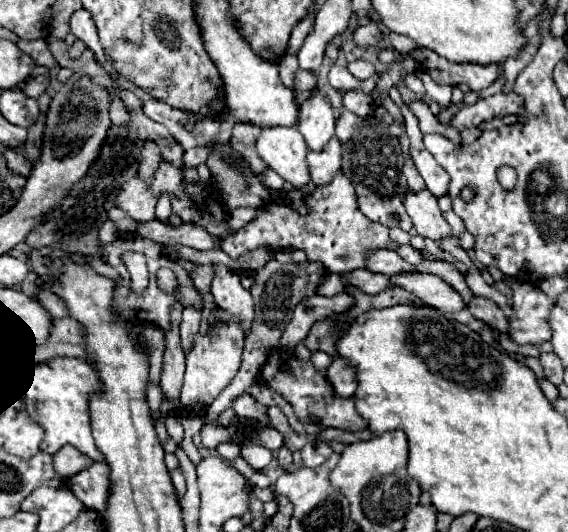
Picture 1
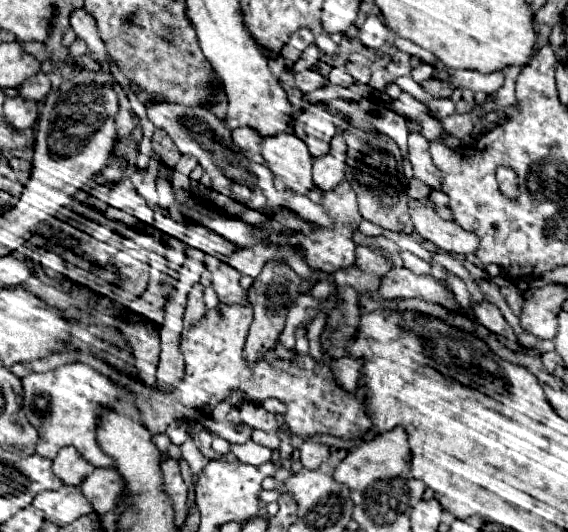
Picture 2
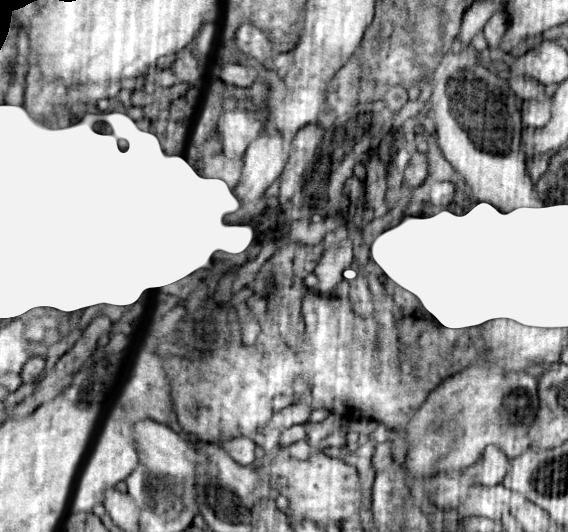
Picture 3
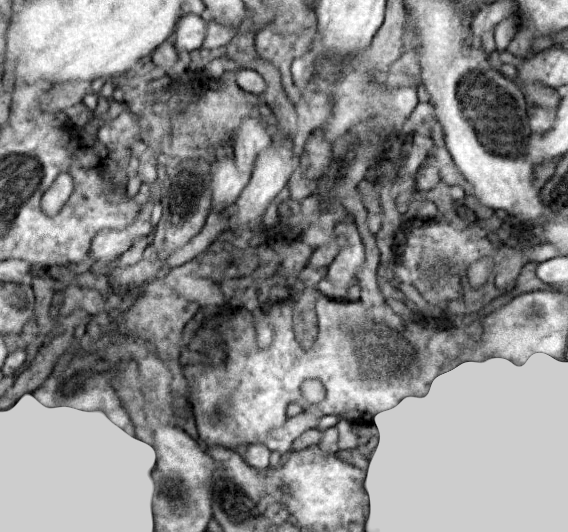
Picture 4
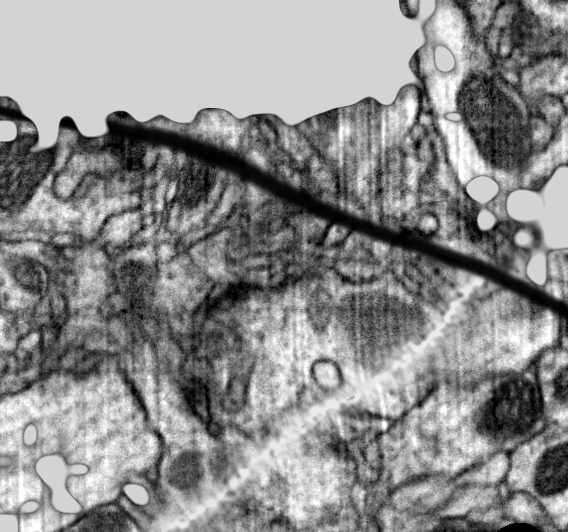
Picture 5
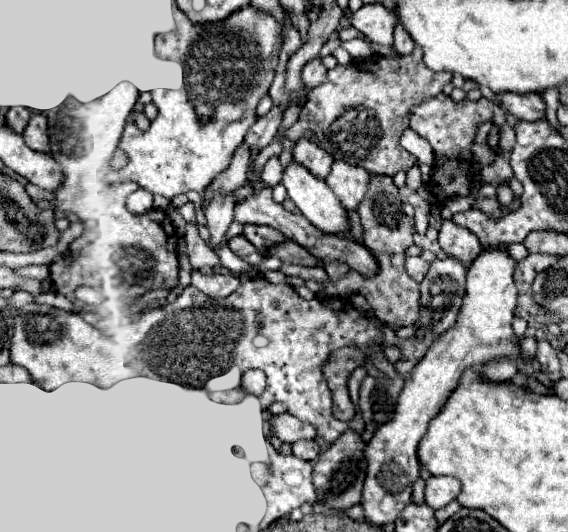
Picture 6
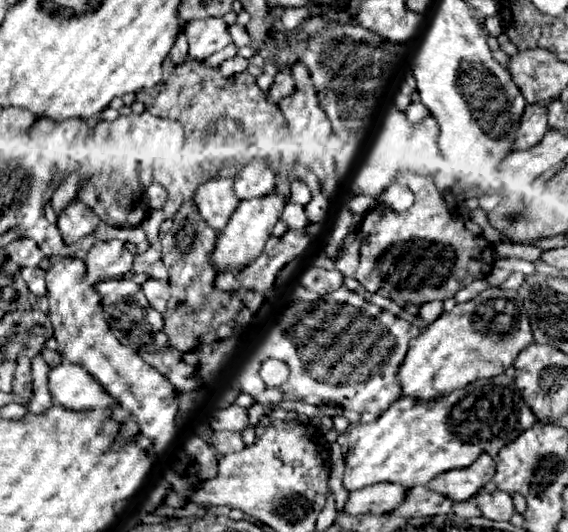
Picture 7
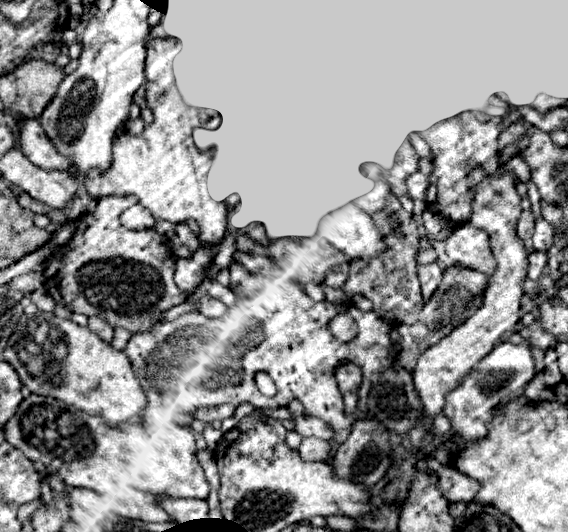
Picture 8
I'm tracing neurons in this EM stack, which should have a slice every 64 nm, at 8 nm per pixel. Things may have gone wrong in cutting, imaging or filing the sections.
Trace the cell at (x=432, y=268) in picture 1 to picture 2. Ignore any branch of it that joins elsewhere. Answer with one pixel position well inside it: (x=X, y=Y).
(x=461, y=294)

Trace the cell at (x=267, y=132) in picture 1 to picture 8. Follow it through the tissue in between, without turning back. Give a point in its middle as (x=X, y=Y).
(x=345, y=228)

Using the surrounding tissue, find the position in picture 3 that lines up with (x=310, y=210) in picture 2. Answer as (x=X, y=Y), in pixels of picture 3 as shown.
(x=247, y=206)

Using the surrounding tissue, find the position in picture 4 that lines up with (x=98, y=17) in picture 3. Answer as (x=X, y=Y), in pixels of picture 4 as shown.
(x=84, y=12)

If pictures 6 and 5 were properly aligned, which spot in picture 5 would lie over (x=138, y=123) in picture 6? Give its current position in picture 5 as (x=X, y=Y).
(x=428, y=143)

